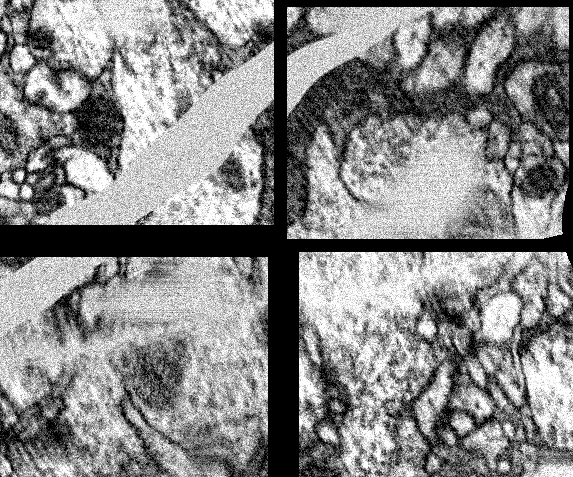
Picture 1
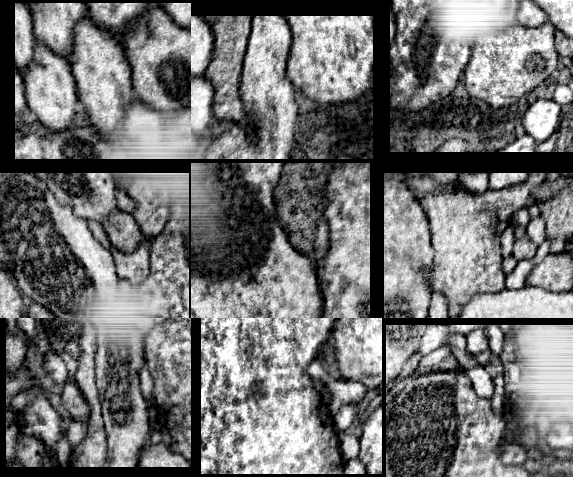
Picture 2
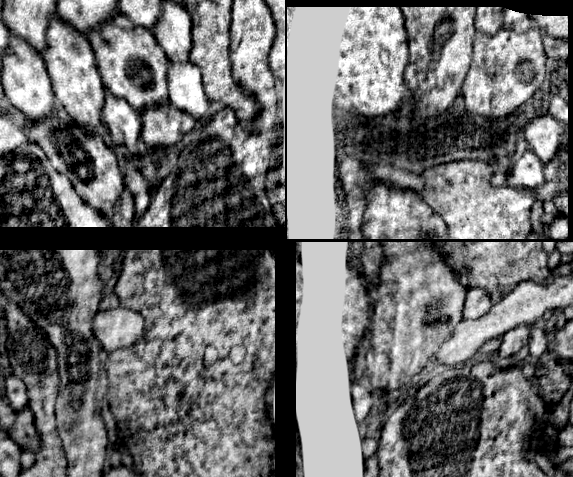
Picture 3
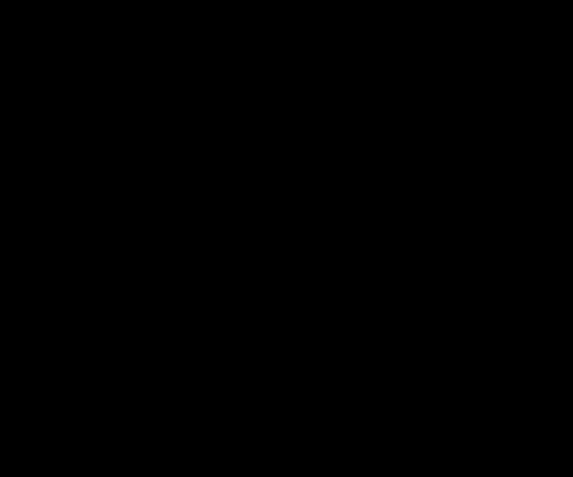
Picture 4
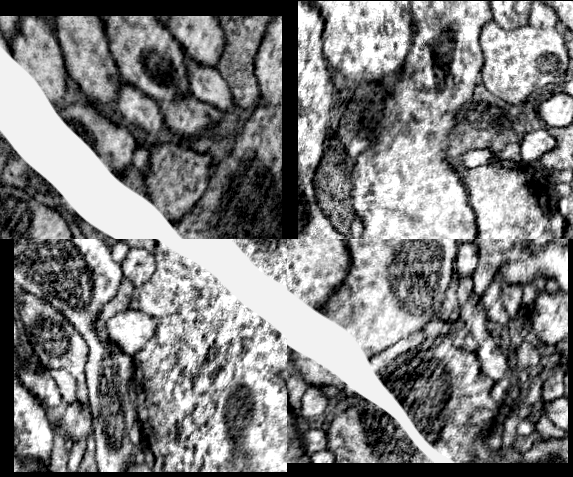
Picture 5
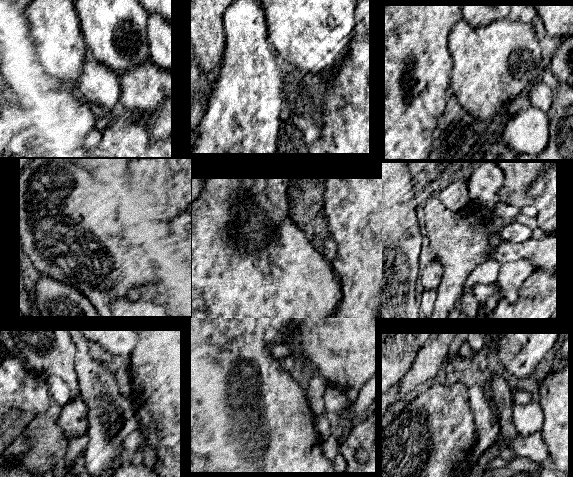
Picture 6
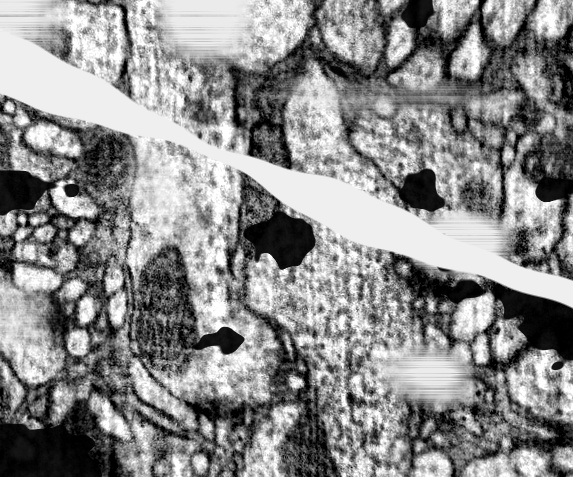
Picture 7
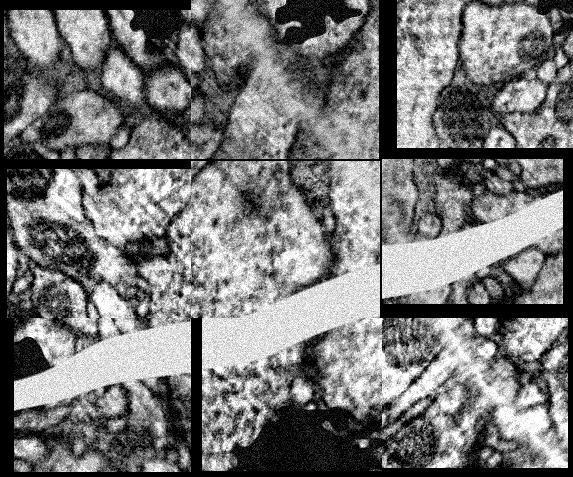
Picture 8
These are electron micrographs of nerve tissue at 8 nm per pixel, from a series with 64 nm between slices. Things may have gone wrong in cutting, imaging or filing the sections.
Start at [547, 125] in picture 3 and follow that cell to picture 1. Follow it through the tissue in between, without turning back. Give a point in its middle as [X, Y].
[64, 92]

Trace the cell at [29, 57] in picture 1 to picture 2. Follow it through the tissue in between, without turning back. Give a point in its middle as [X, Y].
[563, 97]

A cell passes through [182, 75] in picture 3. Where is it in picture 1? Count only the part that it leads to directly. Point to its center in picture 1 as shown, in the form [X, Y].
[412, 34]

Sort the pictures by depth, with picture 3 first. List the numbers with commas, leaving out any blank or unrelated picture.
3, 2, 5, 6, 8, 7, 1

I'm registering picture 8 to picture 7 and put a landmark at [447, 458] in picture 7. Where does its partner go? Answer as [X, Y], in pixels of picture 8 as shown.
[145, 461]

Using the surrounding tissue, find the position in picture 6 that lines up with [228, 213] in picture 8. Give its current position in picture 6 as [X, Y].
[232, 236]

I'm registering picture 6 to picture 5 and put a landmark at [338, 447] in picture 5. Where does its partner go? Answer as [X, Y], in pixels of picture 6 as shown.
[350, 455]

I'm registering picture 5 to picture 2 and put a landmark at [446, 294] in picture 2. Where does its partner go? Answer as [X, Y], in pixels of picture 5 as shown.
[472, 248]

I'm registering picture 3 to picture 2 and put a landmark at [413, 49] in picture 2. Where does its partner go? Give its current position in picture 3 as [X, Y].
[422, 73]

